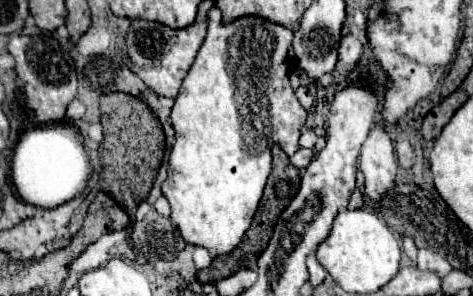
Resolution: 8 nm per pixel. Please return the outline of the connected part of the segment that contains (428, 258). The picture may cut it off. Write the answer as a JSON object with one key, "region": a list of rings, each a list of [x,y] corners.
{"region":[[[421,248],[421,250],[419,250],[417,268],[421,268],[421,270],[433,270],[433,272],[437,272],[439,276],[447,276],[447,274],[453,270],[451,264],[449,264],[445,258],[441,258],[437,252],[433,252],[433,250],[429,250],[429,248]]]}

